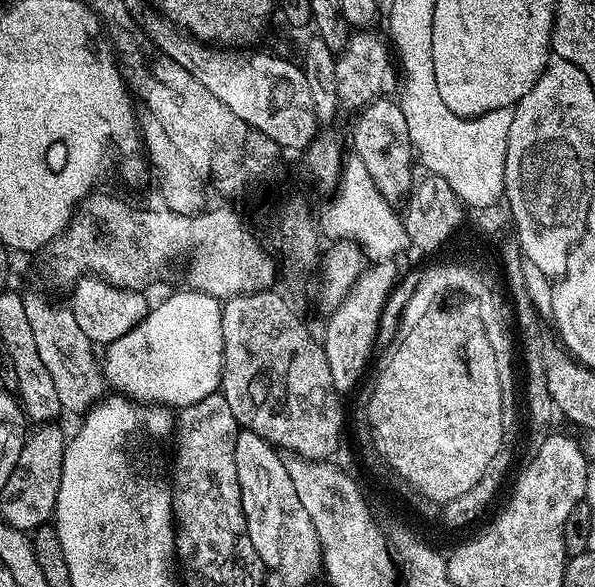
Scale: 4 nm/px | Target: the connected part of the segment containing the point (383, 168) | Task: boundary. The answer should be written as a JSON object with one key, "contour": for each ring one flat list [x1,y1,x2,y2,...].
{"contour":[[384,96,370,102,363,110,358,111,354,118,355,132,351,138,355,144,353,154,361,158,366,171,373,176,381,196,389,203,402,203,410,195,417,181,417,159,415,149,411,147,409,124,405,124,405,112,401,112,394,97]]}

